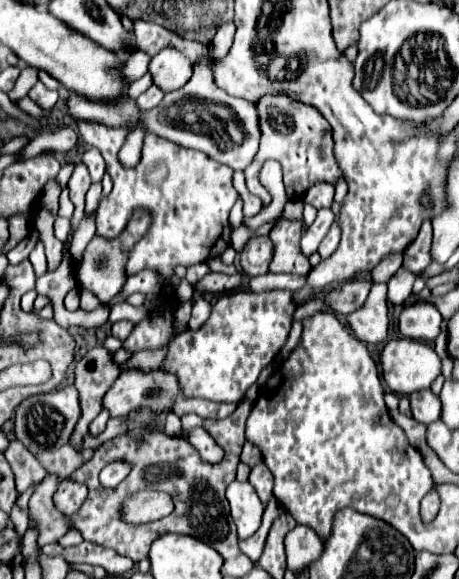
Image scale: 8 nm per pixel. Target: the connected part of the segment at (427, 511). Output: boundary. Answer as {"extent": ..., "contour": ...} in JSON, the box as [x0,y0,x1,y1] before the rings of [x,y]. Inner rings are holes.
{"extent":[420,494,440,523],"contour":[[[430,494],[427,495],[423,500],[420,504],[420,515],[423,522],[429,523],[434,519],[434,515],[437,514],[435,512],[437,512],[440,507],[440,501],[438,499],[438,504],[436,504],[435,501],[437,501],[437,499]],[[423,500],[425,500],[425,503],[423,503]]]}

